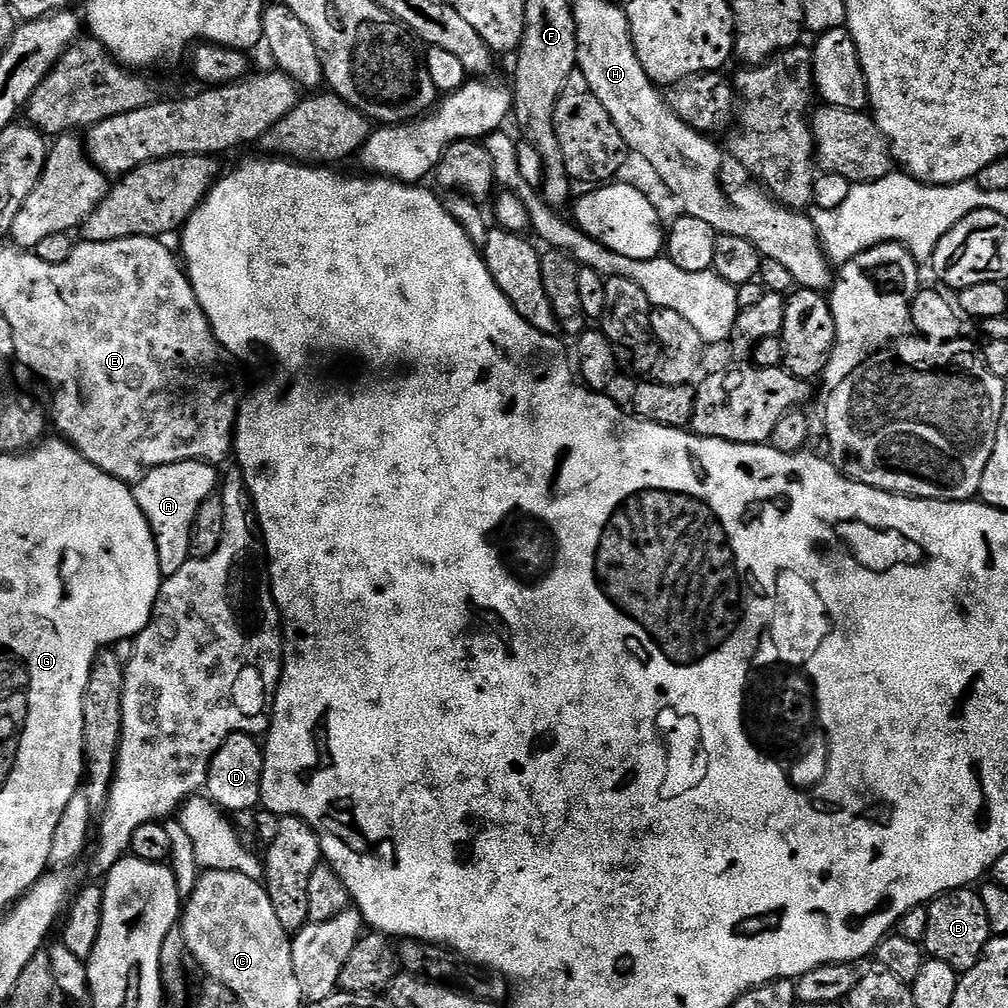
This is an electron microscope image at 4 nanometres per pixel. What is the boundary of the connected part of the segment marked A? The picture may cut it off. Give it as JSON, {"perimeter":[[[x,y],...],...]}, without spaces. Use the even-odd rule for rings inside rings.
{"perimeter":[[[191,460],[170,466],[158,466],[147,472],[141,480],[136,481],[134,485],[136,501],[152,531],[154,546],[158,550],[161,577],[167,578],[178,574],[178,570],[182,570],[182,566],[186,566],[186,562],[191,557],[190,530],[194,526],[194,514],[198,514],[198,506],[202,506],[202,502],[206,502],[206,498],[210,498],[217,491],[216,472],[217,469],[211,464],[204,464],[201,460]]]}

